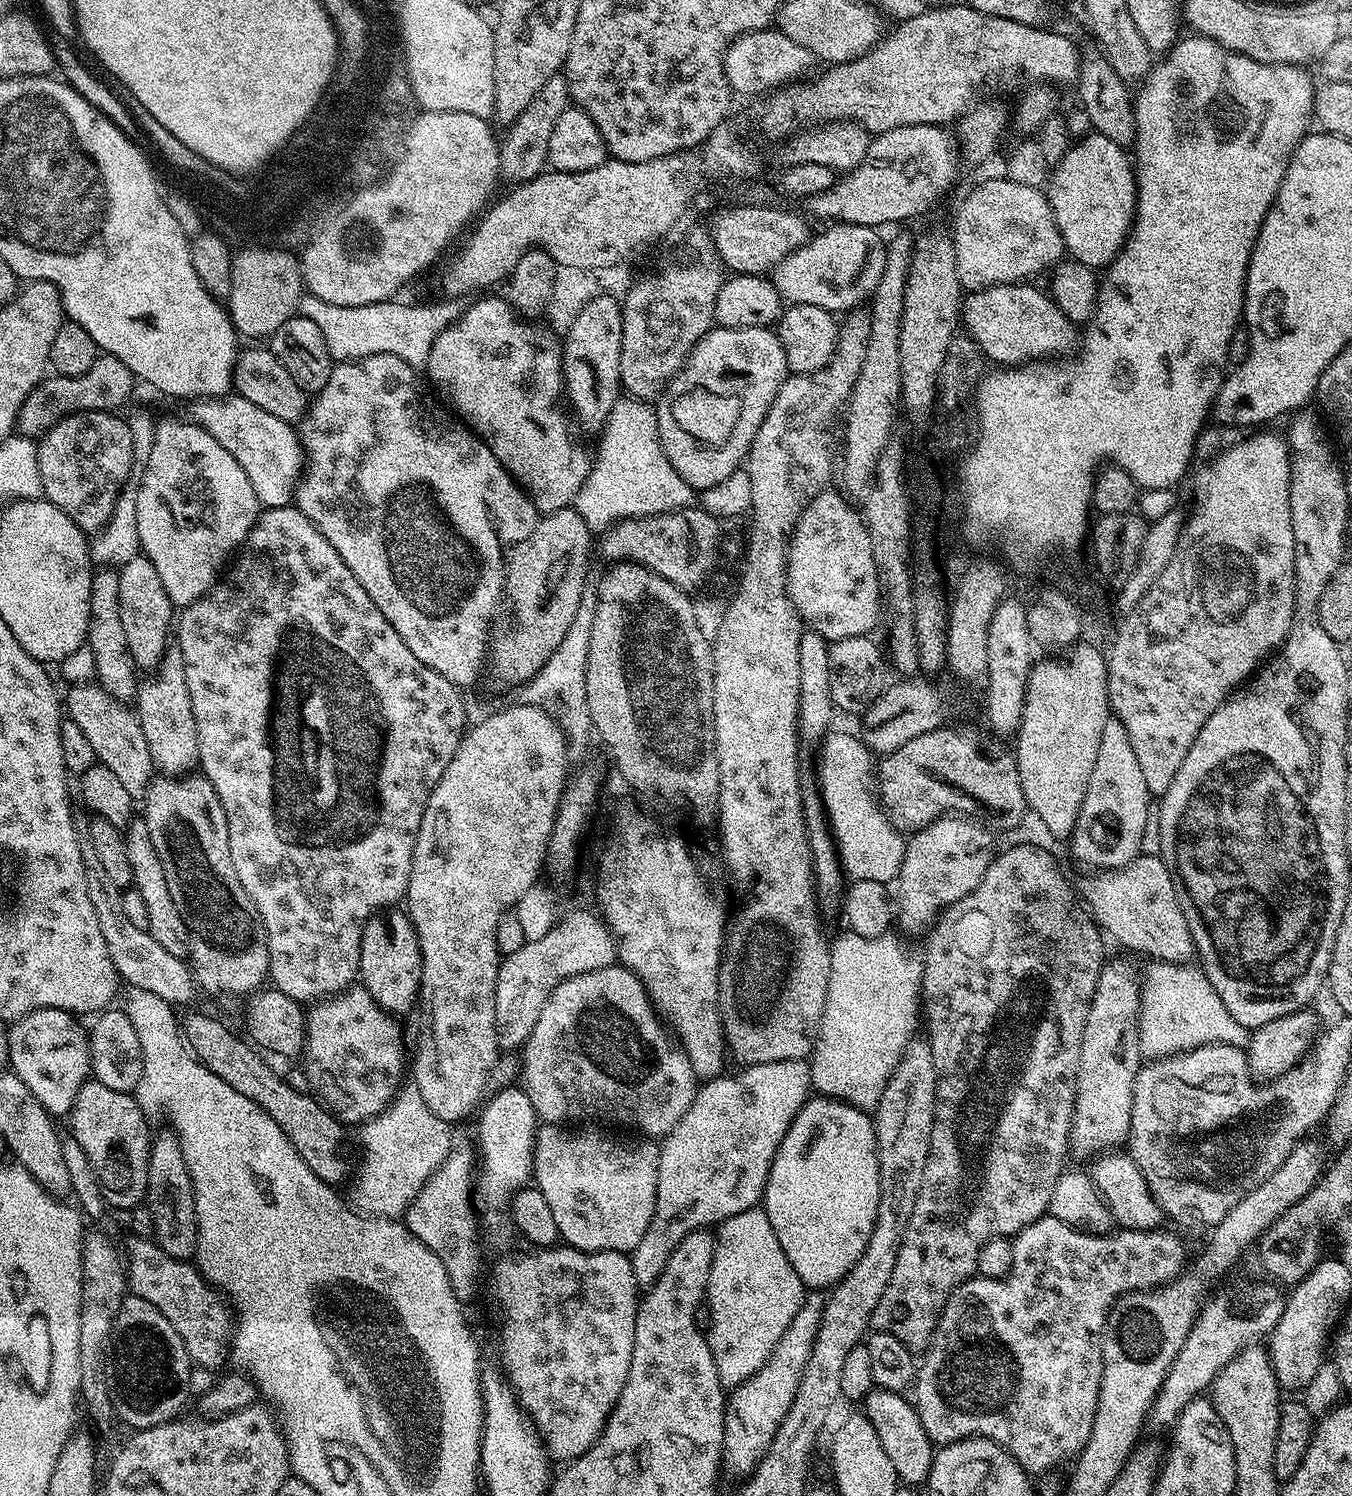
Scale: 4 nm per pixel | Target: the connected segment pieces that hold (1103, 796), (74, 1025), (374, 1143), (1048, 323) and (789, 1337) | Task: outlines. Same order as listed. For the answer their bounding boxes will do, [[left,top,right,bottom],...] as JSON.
[[1072,718,1150,870],[8,1008,92,1118],[351,1084,454,1219],[962,282,1078,366],[724,1290,825,1478]]

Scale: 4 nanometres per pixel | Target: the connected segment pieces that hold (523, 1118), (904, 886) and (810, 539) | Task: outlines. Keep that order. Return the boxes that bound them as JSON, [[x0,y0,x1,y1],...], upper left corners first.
[[474,1086,538,1209],[898,814,994,933],[788,490,882,642]]

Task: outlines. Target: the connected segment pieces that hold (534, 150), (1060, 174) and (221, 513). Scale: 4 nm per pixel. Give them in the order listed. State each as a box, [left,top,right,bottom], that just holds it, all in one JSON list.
[[499,74,569,185],[1046,134,1136,270],[136,418,262,610]]

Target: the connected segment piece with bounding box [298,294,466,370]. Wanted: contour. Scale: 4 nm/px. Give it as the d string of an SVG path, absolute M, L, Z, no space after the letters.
M305 294L300 298L298 312L318 325L333 361L358 362L374 354L394 354L411 368L420 370L428 363L434 338L449 328L466 307L460 298L441 301L441 304L396 304L397 301L391 299L370 306L330 306L330 302L322 302L322 298Z

